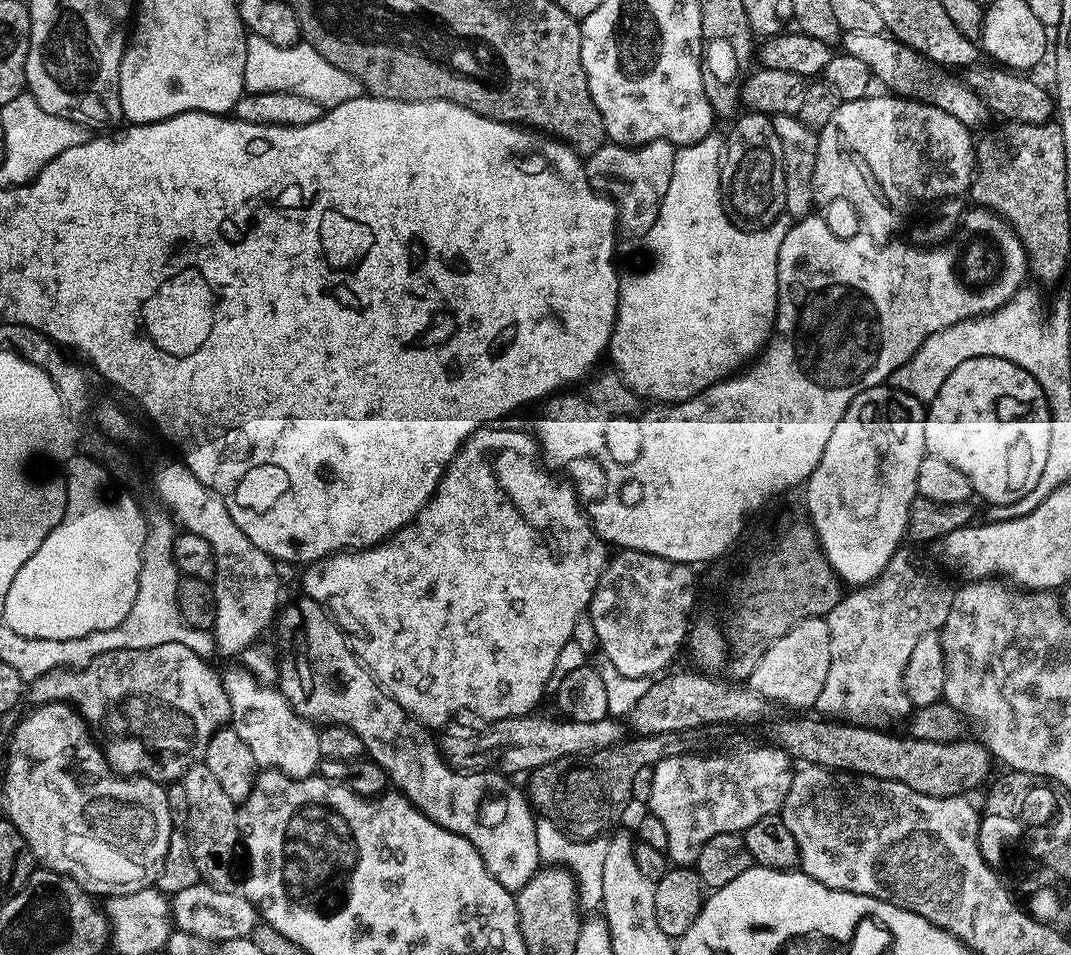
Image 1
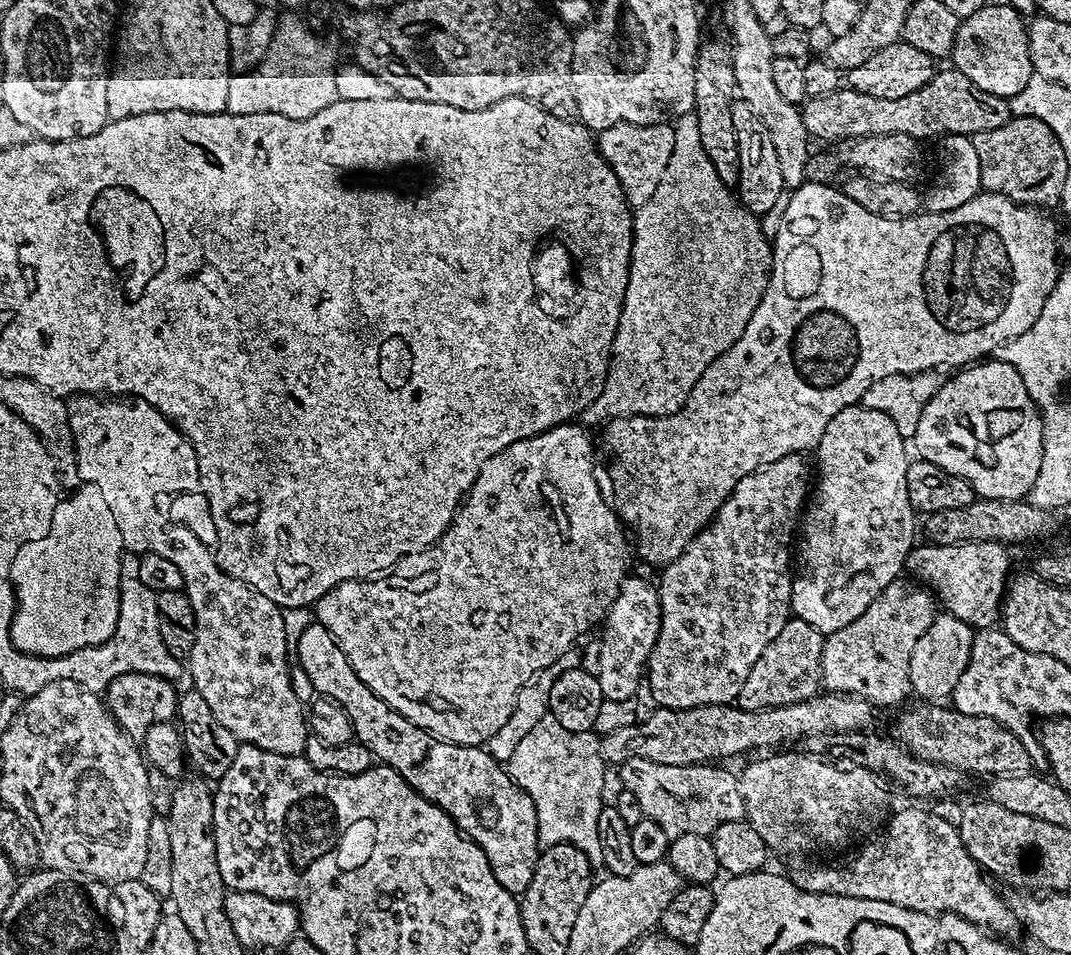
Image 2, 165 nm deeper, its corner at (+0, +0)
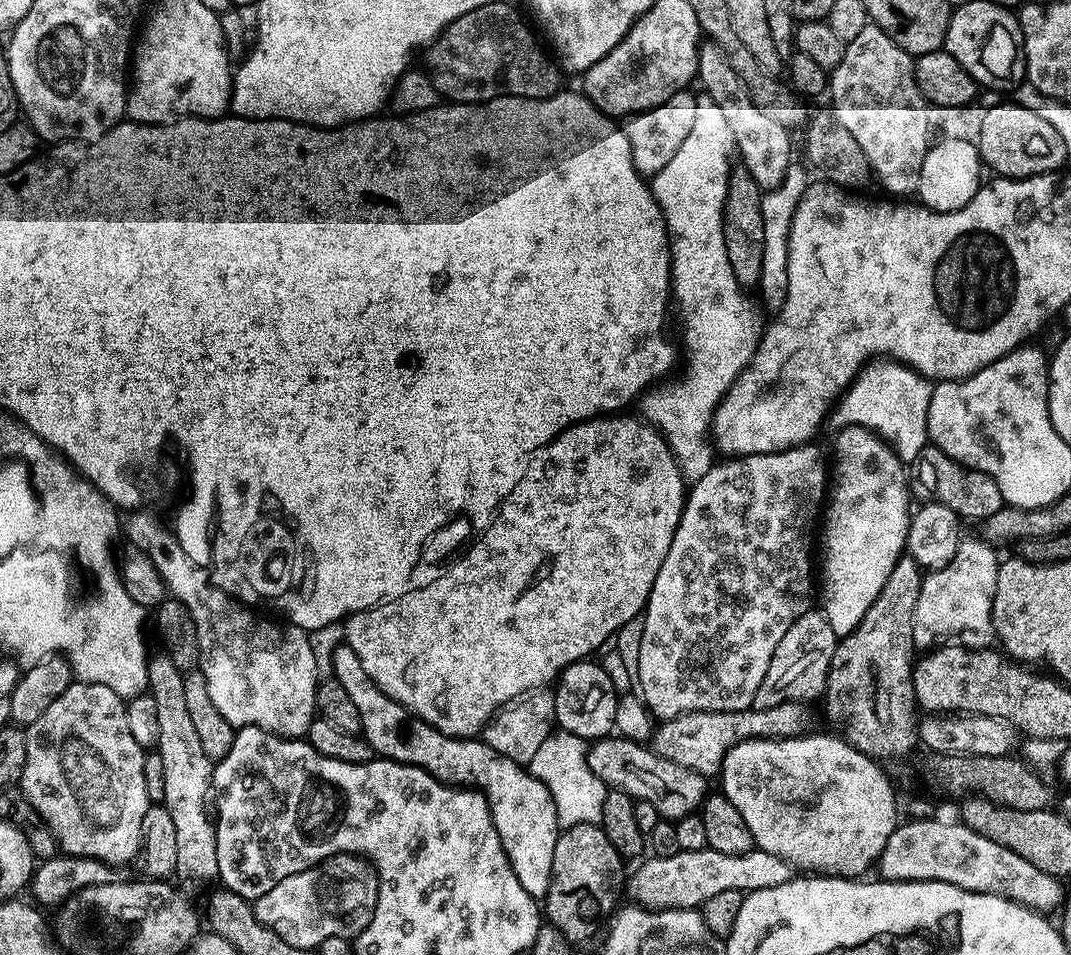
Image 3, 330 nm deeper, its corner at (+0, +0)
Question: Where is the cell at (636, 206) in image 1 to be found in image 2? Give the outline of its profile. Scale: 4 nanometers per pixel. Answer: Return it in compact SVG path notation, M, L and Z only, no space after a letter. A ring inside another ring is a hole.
M672 122L651 126L627 124L624 128L605 131L602 136L604 155L617 173L628 180L633 196L644 206L653 204L658 194L662 194L662 186L666 186L666 178L670 178L670 166L674 166L678 154L679 141L680 129Z

